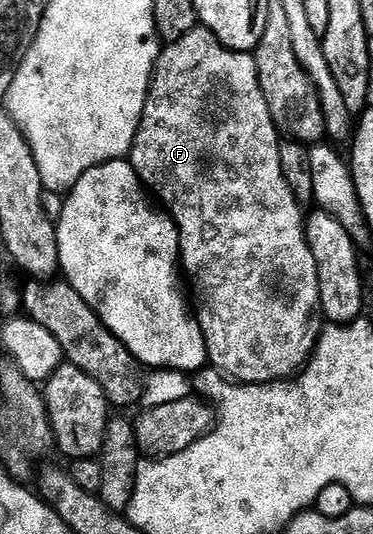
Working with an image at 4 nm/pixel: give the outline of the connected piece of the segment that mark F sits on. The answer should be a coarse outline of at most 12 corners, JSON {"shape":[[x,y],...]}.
{"shape":[[161,50],[130,162],[208,363],[291,380],[318,265],[255,54]]}

